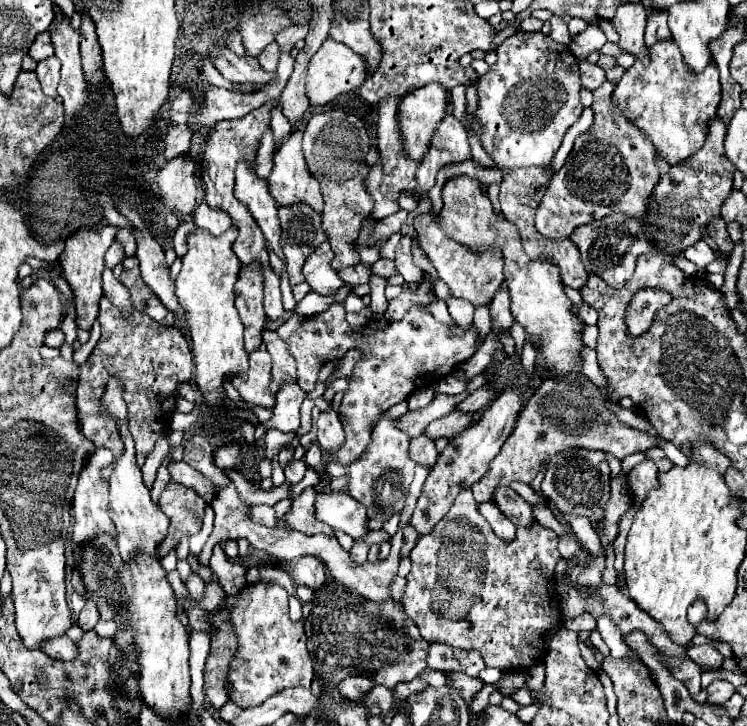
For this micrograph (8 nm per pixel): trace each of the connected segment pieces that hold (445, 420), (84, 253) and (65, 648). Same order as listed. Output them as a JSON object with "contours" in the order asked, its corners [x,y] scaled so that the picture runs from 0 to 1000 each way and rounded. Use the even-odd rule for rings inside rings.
{"contours":[[[[608,563],[602,572],[578,580],[568,594],[578,605],[586,605],[586,602],[605,605],[605,602],[616,599],[621,591],[627,591],[632,585],[632,580],[635,580],[632,569],[621,569],[621,566],[610,566]]],[[[139,310],[134,318],[129,318],[126,313],[110,313],[88,329],[88,340],[80,351],[80,362],[83,362],[83,371],[86,371],[86,384],[91,387],[91,393],[96,395],[96,401],[102,406],[102,431],[104,431],[102,442],[104,442],[107,453],[120,456],[126,439],[130,439],[131,417],[139,406],[139,401],[137,401],[139,348],[150,337],[155,321],[158,321],[158,313],[150,313],[150,310]]],[[[88,875],[83,877],[72,877],[67,883],[62,883],[56,888],[56,897],[64,899],[67,905],[78,905],[78,908],[86,908],[86,910],[96,910],[102,902],[104,902],[104,891],[96,880],[91,880]]]]}

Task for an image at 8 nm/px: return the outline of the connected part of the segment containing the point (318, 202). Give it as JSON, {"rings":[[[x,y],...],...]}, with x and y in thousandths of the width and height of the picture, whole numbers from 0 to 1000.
{"rings":[[[396,178],[396,180],[386,183],[386,189],[369,205],[369,211],[367,211],[367,230],[364,230],[364,238],[359,244],[361,266],[364,266],[364,271],[369,274],[372,282],[388,282],[388,280],[407,277],[407,280],[418,282],[420,291],[431,293],[434,274],[428,269],[428,252],[415,238],[415,233],[410,227],[410,219],[407,219],[407,211],[404,211],[404,180],[407,178]]]}

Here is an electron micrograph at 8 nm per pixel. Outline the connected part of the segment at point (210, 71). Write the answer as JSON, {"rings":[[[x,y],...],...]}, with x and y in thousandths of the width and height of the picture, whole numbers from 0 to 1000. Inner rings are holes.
{"rings":[[[280,80],[272,81],[269,96],[278,114],[295,121],[305,123],[312,127],[319,127],[316,117],[299,107],[299,105],[292,99],[288,91],[284,90],[285,87]]]}

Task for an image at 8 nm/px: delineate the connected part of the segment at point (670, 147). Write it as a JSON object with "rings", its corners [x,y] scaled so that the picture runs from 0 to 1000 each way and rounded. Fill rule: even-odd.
{"rings":[[[889,54],[870,65],[870,90],[851,81],[849,90],[838,95],[822,123],[822,136],[833,156],[876,197],[884,216],[902,227],[942,200],[948,164],[959,158],[964,142],[961,92],[953,84],[937,103],[926,103],[926,98],[916,92],[910,67],[900,54]]]}

